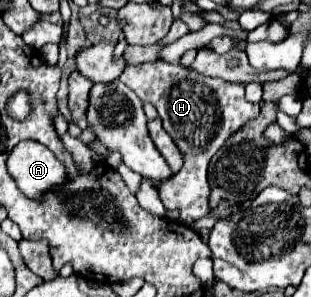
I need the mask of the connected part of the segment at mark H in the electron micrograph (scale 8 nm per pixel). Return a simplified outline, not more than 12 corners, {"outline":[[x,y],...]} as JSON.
{"outline":[[165,61],[119,77],[155,105],[185,165],[159,185],[191,225],[209,215],[207,167],[259,115],[245,85]]}

